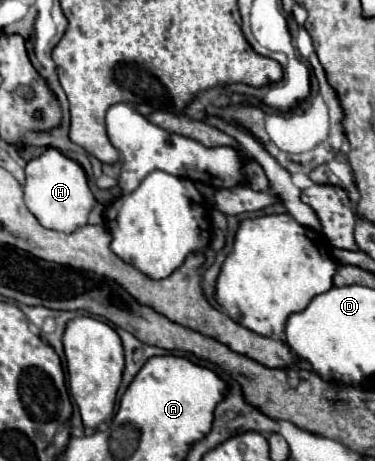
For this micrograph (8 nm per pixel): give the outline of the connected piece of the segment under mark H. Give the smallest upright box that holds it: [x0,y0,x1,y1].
[25,148,95,232]

